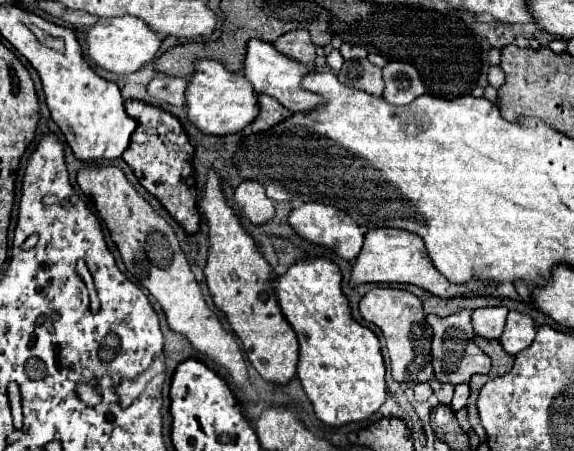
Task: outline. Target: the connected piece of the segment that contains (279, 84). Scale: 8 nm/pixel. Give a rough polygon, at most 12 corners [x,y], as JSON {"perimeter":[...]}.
{"perimeter":[[251,39],[245,77],[291,113],[325,101],[301,79],[326,64],[303,65],[273,43]]}

